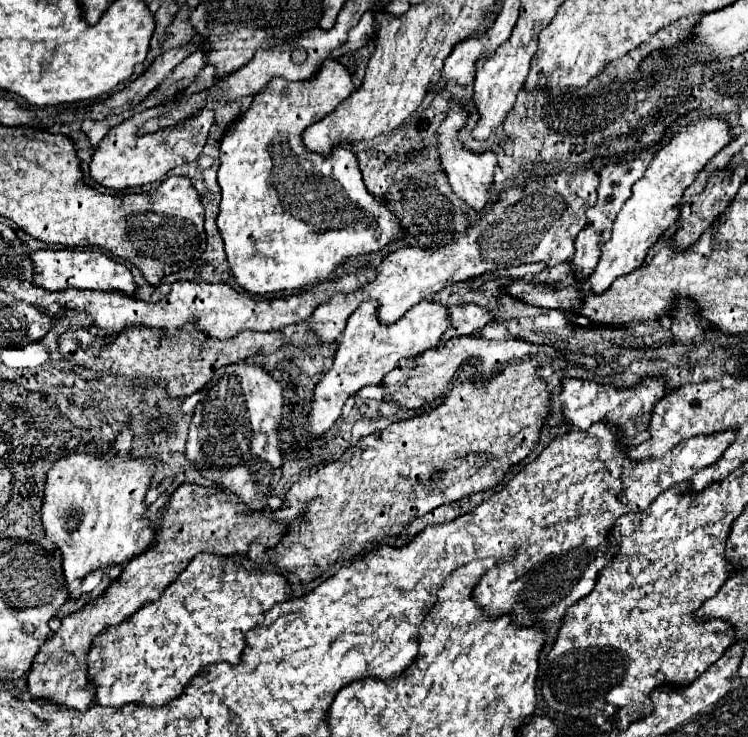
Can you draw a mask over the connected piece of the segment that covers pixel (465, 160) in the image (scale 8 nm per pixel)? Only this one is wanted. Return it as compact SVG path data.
M458 99L450 101L448 117L440 125L440 131L438 131L438 135L440 135L440 139L438 139L438 151L440 151L440 161L442 161L442 167L444 167L444 173L448 175L452 191L462 201L466 201L476 213L480 213L484 209L484 205L488 203L488 199L490 199L490 187L494 183L496 159L494 159L494 153L472 153L472 151L464 149L462 143L458 141L456 131L466 121L466 109L462 105L464 105L464 101L458 101Z

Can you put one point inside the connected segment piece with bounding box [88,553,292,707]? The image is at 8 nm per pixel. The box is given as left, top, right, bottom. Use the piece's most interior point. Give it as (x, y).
(201, 618)

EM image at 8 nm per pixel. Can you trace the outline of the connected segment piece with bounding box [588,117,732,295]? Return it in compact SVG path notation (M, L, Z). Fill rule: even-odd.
M708 117L680 129L674 139L654 155L646 169L646 175L636 183L636 187L632 189L632 197L618 213L612 227L612 237L600 247L600 261L594 273L588 277L592 293L604 293L614 279L632 273L644 263L648 249L670 225L678 221L678 203L682 199L684 189L696 179L696 173L700 173L706 163L716 153L720 153L726 143L730 143L730 139L732 135L728 131L726 121L718 117Z

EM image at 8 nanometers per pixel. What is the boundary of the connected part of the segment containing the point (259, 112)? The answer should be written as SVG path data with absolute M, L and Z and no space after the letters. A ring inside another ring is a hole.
M326 59L324 65L320 67L320 71L312 77L312 79L306 79L306 81L284 81L280 77L274 77L258 95L254 95L254 101L252 105L248 107L248 111L242 115L242 119L238 121L238 125L228 131L224 135L224 139L220 141L220 169L218 169L218 183L220 183L220 189L222 189L222 201L220 201L220 213L218 213L218 229L222 233L222 239L224 239L224 245L226 245L226 255L228 255L228 263L230 263L230 269L232 269L232 275L236 279L236 283L240 287L244 287L246 291L250 291L252 295L268 295L268 293L280 293L280 291L296 291L296 289L302 289L302 287L308 287L308 285L314 285L322 279L326 279L336 267L340 267L344 261L352 259L352 257L358 257L358 255L368 255L368 253L376 253L376 251L382 251L384 247L388 247L392 241L398 241L398 239L404 239L406 237L406 229L402 227L400 219L382 203L378 201L374 195L368 193L366 185L362 183L362 173L358 169L358 161L356 161L356 155L350 151L350 149L336 149L332 157L324 159L320 155L314 155L314 153L308 153L304 147L302 147L302 131L316 123L321 119L324 119L327 115L330 115L350 93L354 91L354 83L350 79L350 73L348 69L338 63L336 59Z

